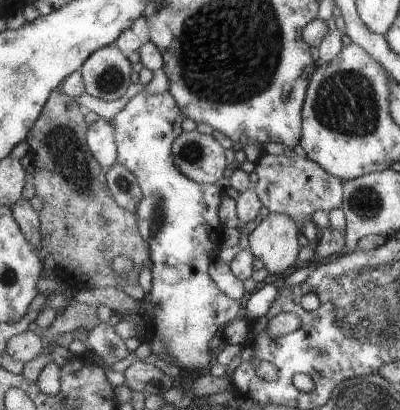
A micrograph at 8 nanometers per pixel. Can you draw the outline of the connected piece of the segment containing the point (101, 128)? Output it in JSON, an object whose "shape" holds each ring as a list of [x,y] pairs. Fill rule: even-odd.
{"shape":[[[102,117],[89,130],[89,145],[93,153],[108,171],[119,164],[117,130],[106,118]]]}

